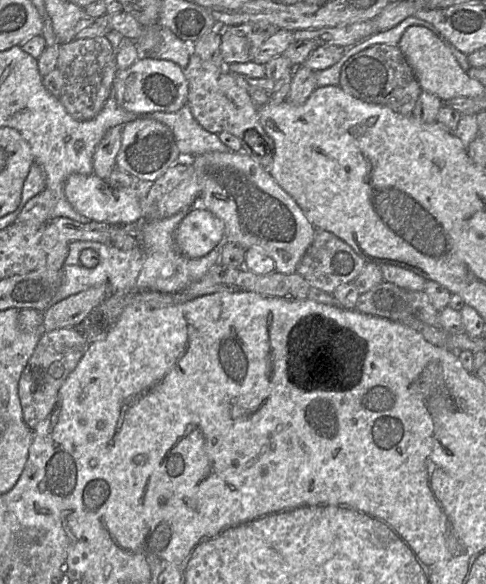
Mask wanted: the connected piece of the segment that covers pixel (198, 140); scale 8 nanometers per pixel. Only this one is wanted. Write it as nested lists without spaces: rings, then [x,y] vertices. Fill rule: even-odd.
[[[188,104],[175,112],[153,112],[146,115],[167,125],[173,132],[177,147],[184,158],[207,152],[228,152],[216,133],[205,130],[194,118]]]

